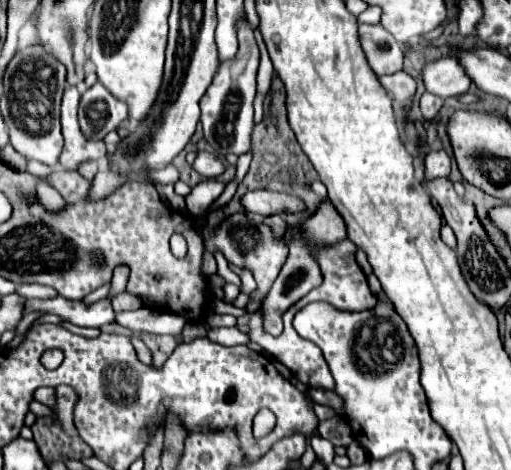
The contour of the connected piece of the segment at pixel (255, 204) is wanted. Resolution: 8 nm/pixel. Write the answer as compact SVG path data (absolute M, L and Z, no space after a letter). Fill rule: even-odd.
M253 190L243 196L243 206L251 214L283 214L283 212L303 212L305 204L297 196L285 192L269 192L269 190Z

